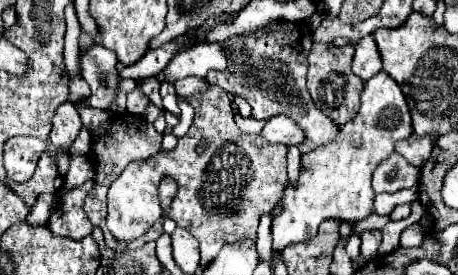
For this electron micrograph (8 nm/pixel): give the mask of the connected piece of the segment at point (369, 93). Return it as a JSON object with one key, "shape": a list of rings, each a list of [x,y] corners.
{"shape":[[[382,70],[372,80],[364,84],[362,98],[360,98],[360,112],[354,120],[346,122],[342,126],[342,132],[336,142],[328,146],[320,146],[308,154],[302,154],[302,170],[296,188],[288,184],[284,192],[284,212],[278,214],[272,220],[272,248],[274,250],[284,250],[288,244],[300,242],[300,240],[310,240],[316,236],[318,224],[326,218],[336,218],[336,220],[348,220],[348,222],[358,222],[364,220],[364,192],[370,192],[370,176],[374,172],[374,166],[380,164],[380,154],[392,154],[394,144],[398,138],[408,138],[412,134],[412,122],[410,122],[410,110],[404,94],[400,92],[400,86]]]}

